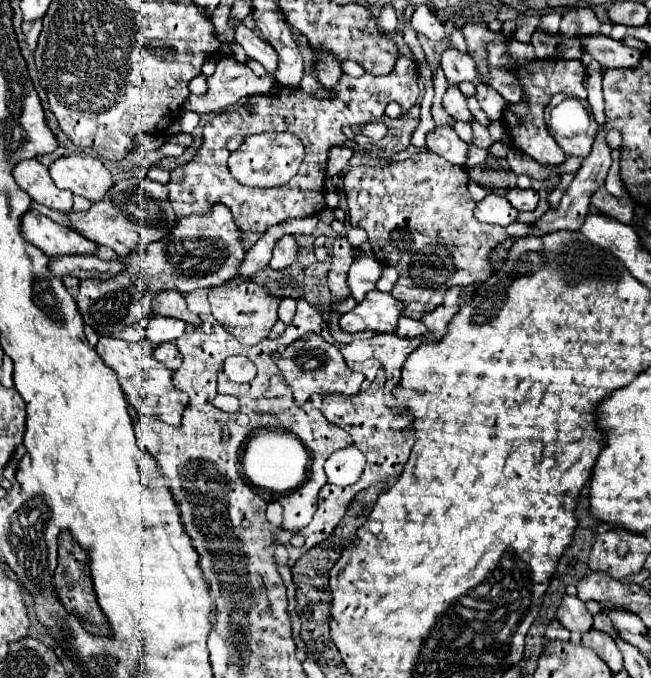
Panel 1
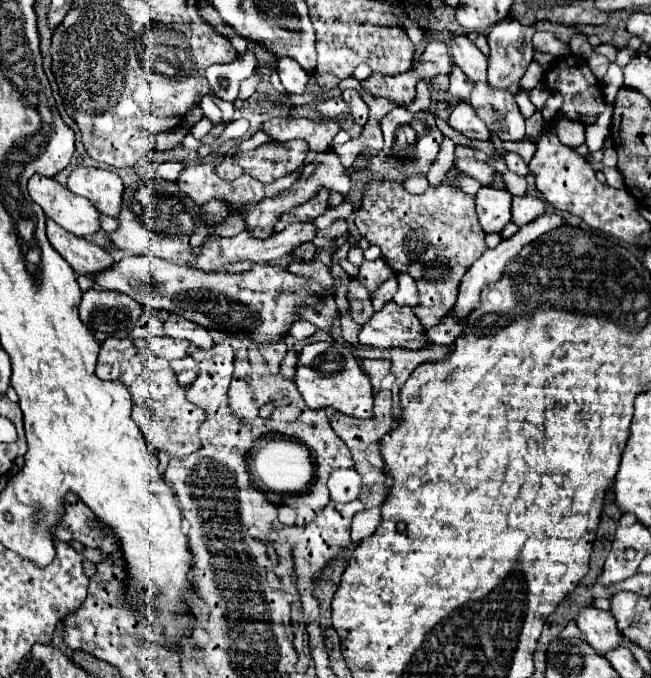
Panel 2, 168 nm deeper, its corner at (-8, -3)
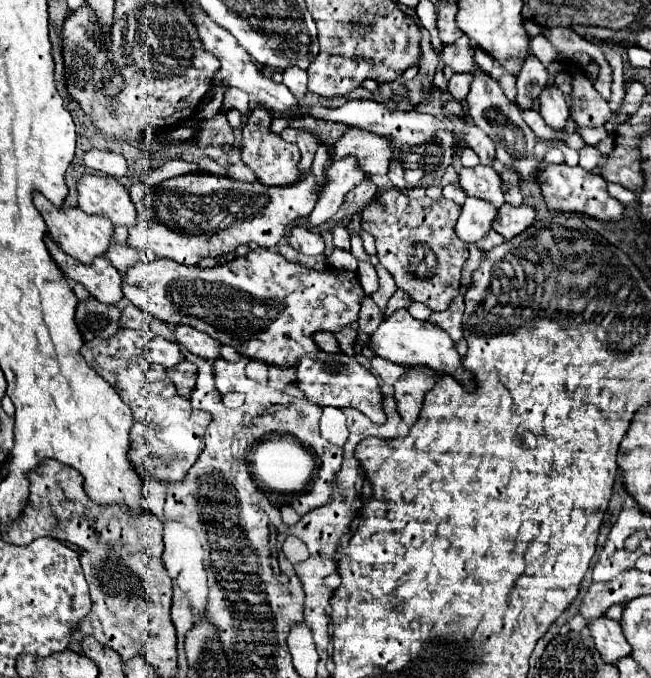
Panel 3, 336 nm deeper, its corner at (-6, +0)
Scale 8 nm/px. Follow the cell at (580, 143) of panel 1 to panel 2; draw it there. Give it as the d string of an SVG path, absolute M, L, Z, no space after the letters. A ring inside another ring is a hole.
M562 114L556 118L556 134L558 134L558 138L560 138L562 144L568 144L572 148L584 144L584 130L586 130L584 124L568 120Z

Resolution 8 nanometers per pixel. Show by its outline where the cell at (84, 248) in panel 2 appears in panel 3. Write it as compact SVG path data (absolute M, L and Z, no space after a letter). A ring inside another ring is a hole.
M46 233L46 245L60 269L74 281L80 281L92 297L102 303L118 303L122 299L120 283L122 275L106 257L98 257L92 265L80 265L80 261L64 255L64 251Z

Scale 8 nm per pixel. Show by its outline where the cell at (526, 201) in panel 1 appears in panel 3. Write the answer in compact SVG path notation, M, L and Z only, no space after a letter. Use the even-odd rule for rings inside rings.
M504 203L498 209L498 217L492 227L506 239L512 239L512 237L520 235L522 231L526 231L534 221L536 221L536 209L532 205L522 203L518 207L514 207L514 205Z

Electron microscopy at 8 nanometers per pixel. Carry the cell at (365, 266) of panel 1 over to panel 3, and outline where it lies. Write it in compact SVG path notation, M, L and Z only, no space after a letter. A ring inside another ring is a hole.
M396 289L396 293L390 297L390 301L388 301L388 305L386 305L386 311L384 311L384 315L390 315L390 313L394 313L396 309L400 309L400 307L408 307L410 305L410 297L408 297L408 293L404 293L402 289Z

